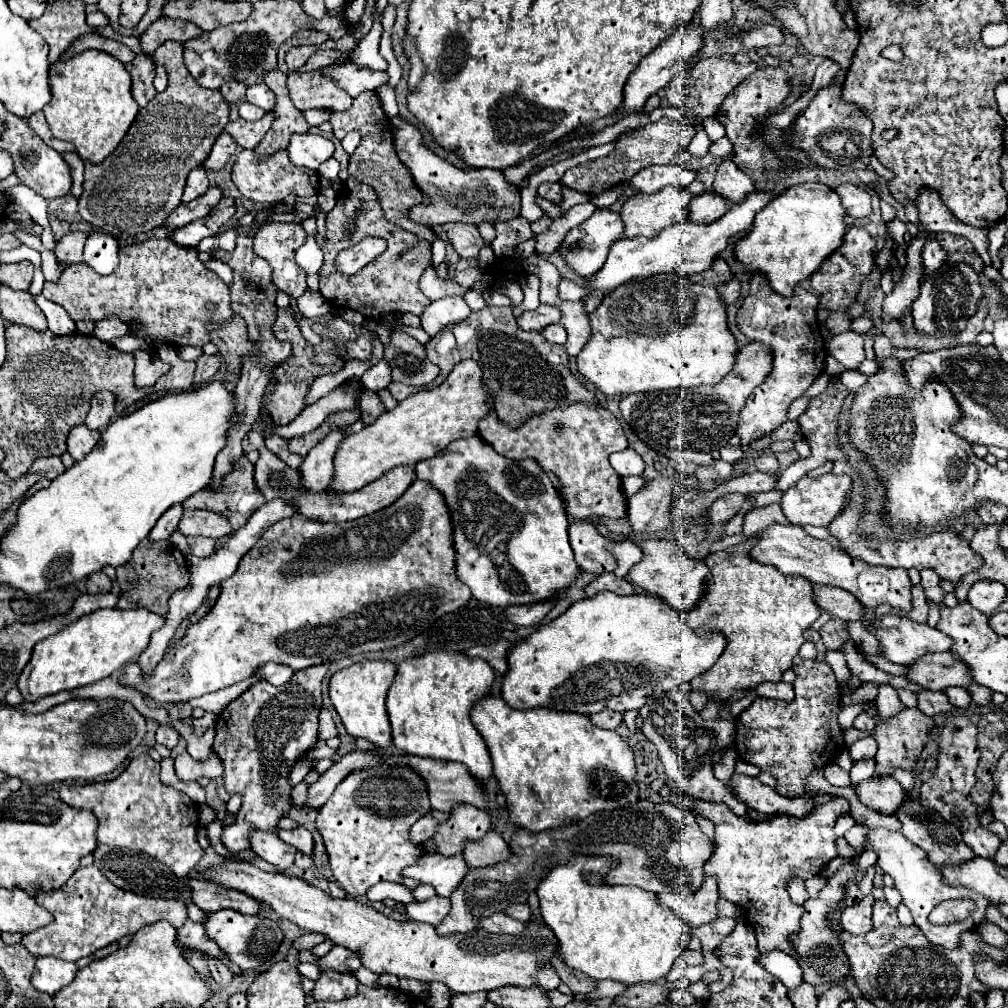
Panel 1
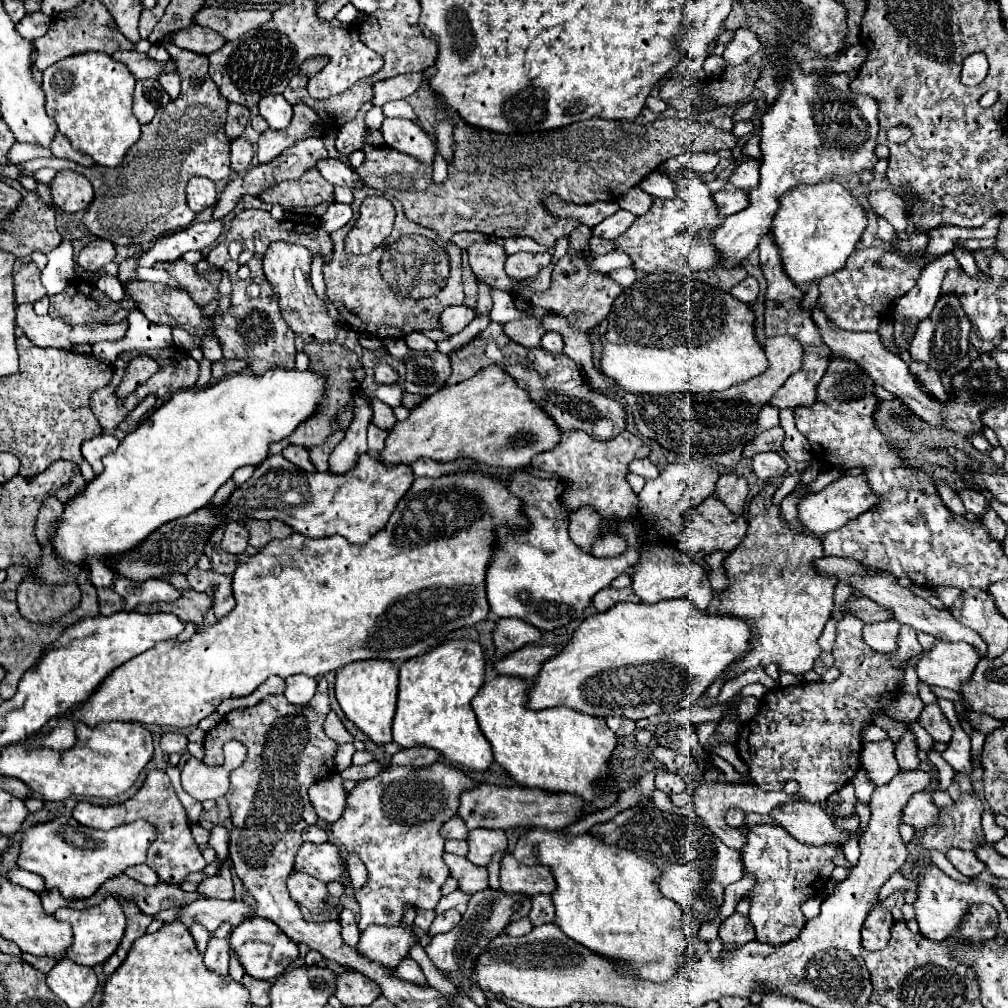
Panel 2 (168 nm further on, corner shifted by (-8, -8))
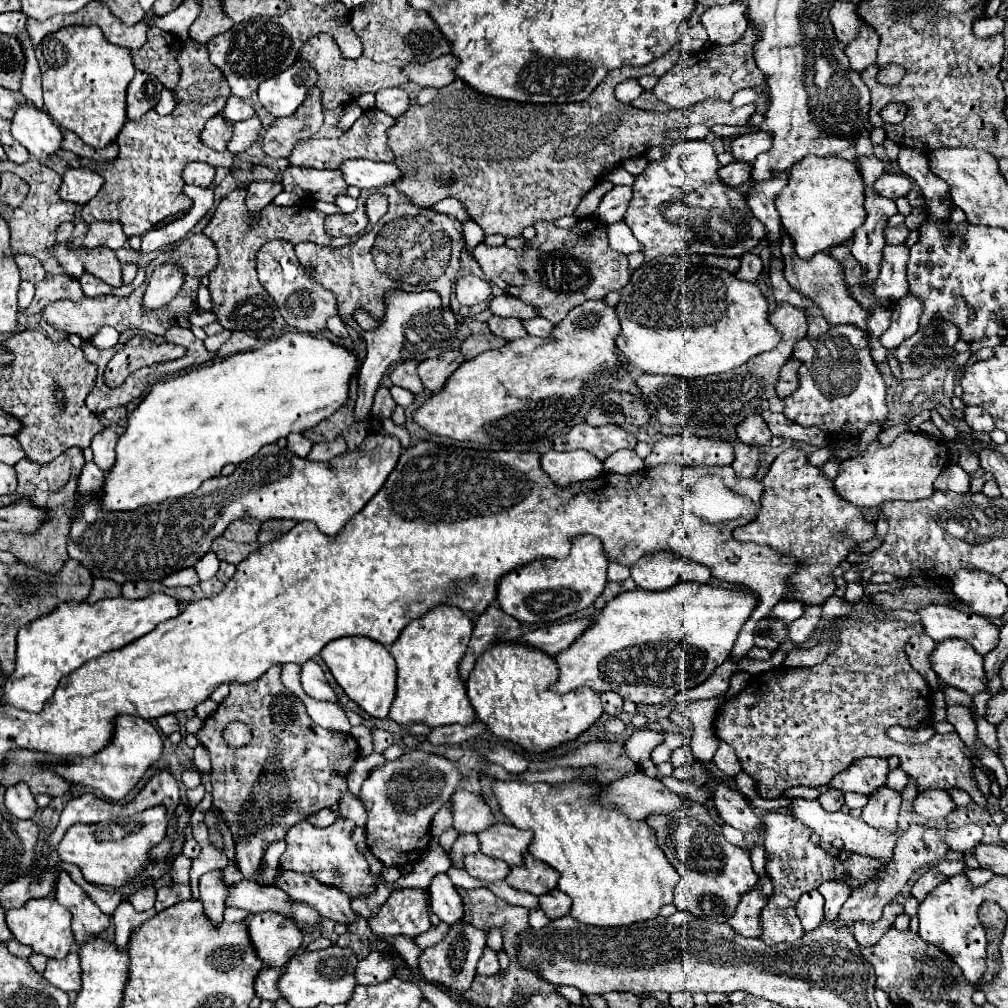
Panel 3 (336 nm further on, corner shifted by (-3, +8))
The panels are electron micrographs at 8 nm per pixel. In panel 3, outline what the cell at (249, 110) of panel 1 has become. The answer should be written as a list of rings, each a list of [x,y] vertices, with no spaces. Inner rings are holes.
[[[231,96],[229,102],[225,104],[225,118],[227,118],[229,122],[247,120],[247,118],[251,118],[253,114],[255,114],[255,110],[253,110],[245,100],[241,100],[241,98],[237,98],[237,96]]]

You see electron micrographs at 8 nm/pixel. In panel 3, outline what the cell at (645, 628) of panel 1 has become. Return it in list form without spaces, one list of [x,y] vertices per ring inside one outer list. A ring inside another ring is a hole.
[[[681,582],[663,592],[645,592],[639,588],[623,592],[601,610],[589,630],[585,630],[565,652],[557,654],[559,680],[553,684],[553,690],[565,694],[587,686],[595,692],[613,690],[635,704],[665,704],[679,692],[703,684],[713,670],[729,658],[737,634],[751,618],[757,604],[759,600],[755,594],[695,582]]]

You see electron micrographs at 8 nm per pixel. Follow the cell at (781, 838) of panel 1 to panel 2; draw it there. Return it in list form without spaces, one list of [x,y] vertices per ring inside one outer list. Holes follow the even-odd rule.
[[[772,824],[752,826],[746,832],[746,840],[748,842],[740,852],[740,858],[744,862],[744,872],[754,874],[756,878],[754,888],[746,894],[746,900],[750,900],[748,918],[754,924],[756,938],[760,942],[784,944],[796,938],[804,928],[804,914],[800,904],[810,896],[820,894],[820,888],[828,882],[834,870],[832,858],[836,856],[838,848],[832,844],[800,844],[798,840],[792,840],[784,828]]]

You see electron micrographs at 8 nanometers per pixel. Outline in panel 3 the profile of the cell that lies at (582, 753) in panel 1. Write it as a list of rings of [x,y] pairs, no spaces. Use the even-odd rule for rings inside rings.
[[[499,640],[499,644],[487,648],[475,662],[467,680],[467,696],[477,718],[485,722],[495,736],[511,740],[529,752],[545,752],[577,738],[603,714],[595,690],[581,688],[567,694],[551,692],[549,686],[557,682],[557,678],[559,666],[555,658],[539,652],[539,648],[527,648],[527,644],[519,644],[517,640]]]

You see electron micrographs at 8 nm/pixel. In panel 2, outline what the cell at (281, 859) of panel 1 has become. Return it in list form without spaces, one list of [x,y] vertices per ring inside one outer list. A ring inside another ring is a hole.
[[[292,870],[286,884],[288,884],[288,892],[290,892],[292,900],[306,906],[314,914],[326,912],[328,904],[324,904],[324,898],[328,896],[328,890],[324,884],[320,884],[320,880],[312,878],[304,872]]]

